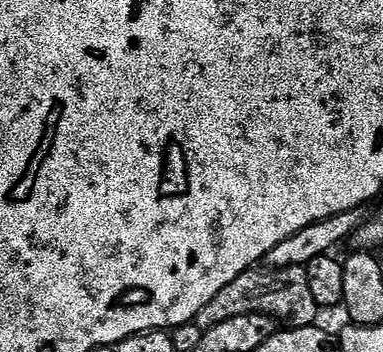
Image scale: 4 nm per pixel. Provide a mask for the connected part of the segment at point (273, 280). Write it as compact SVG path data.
M280 268L277 270L251 270L232 278L212 302L200 310L196 323L201 328L208 329L220 326L220 322L228 322L228 318L236 318L239 314L264 314L273 316L279 321L288 321L292 328L309 328L320 315L316 298L312 298L312 289L308 286L308 274L305 268Z

